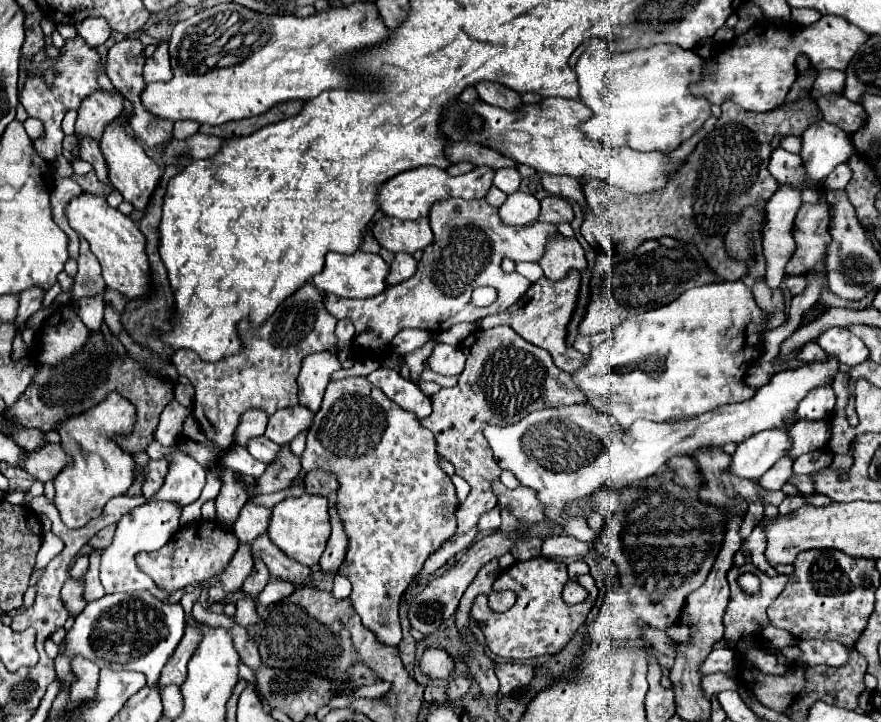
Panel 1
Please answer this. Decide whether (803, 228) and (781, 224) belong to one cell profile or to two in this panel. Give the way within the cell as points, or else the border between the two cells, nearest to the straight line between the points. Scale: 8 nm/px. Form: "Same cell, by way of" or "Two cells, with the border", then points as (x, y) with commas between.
Two cells, with the border (786, 275), (787, 263), (797, 248), (793, 237), (793, 225), (796, 214), (803, 204)

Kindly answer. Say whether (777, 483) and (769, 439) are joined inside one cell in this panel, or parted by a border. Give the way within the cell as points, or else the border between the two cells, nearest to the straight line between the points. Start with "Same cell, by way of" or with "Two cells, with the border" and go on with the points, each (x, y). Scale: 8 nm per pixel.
Two cells, with the border (759, 479), (778, 460), (780, 460), (780, 458), (787, 457)

